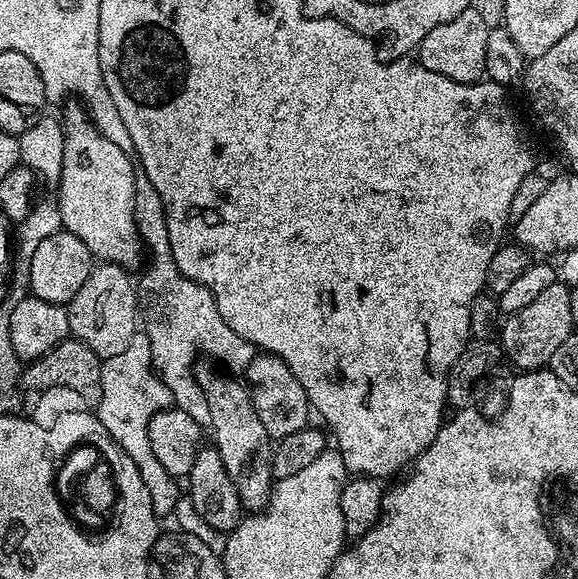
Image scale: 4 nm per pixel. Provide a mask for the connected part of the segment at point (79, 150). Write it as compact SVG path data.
M80 105L66 110L63 133L63 164L61 179L56 185L57 197L55 197L55 203L61 215L62 229L75 234L75 238L79 238L83 246L87 246L94 261L120 264L126 270L133 270L140 260L142 263L143 245L135 222L135 182L139 176L135 171L135 164L130 153L119 150L119 146L115 146L108 140L87 115L86 109Z

